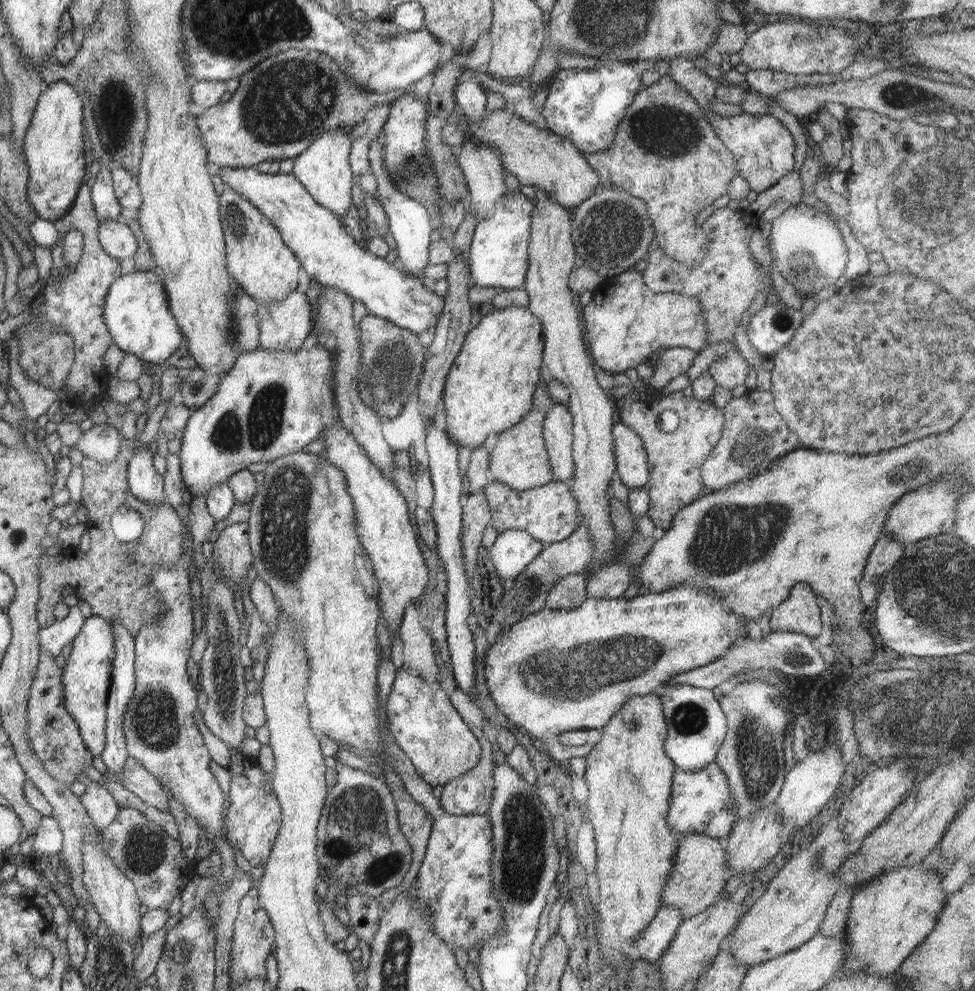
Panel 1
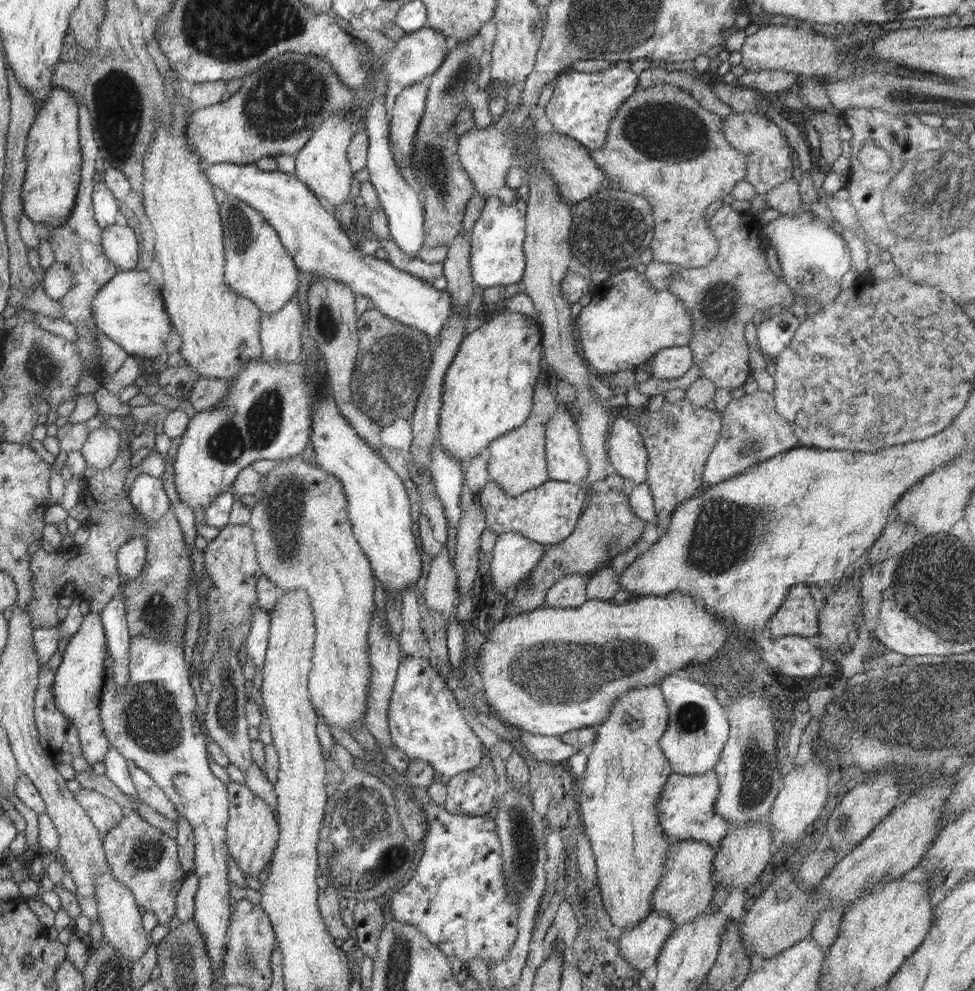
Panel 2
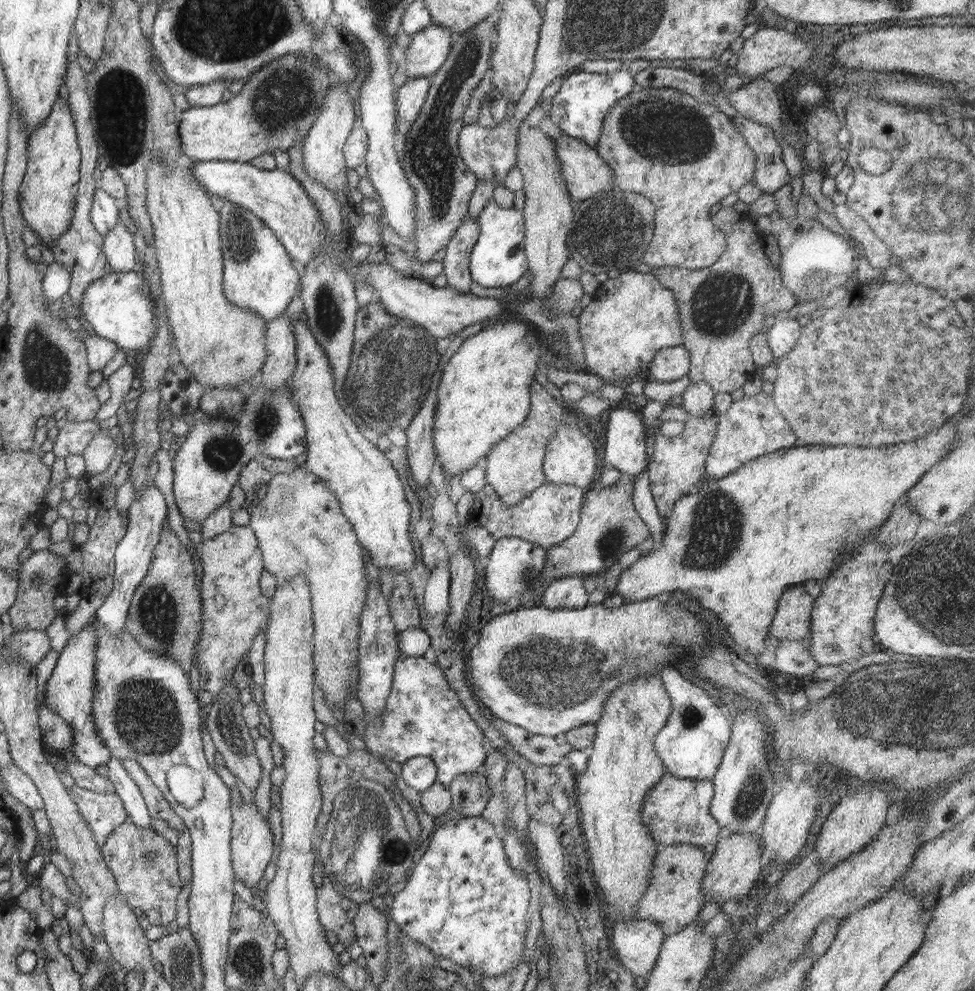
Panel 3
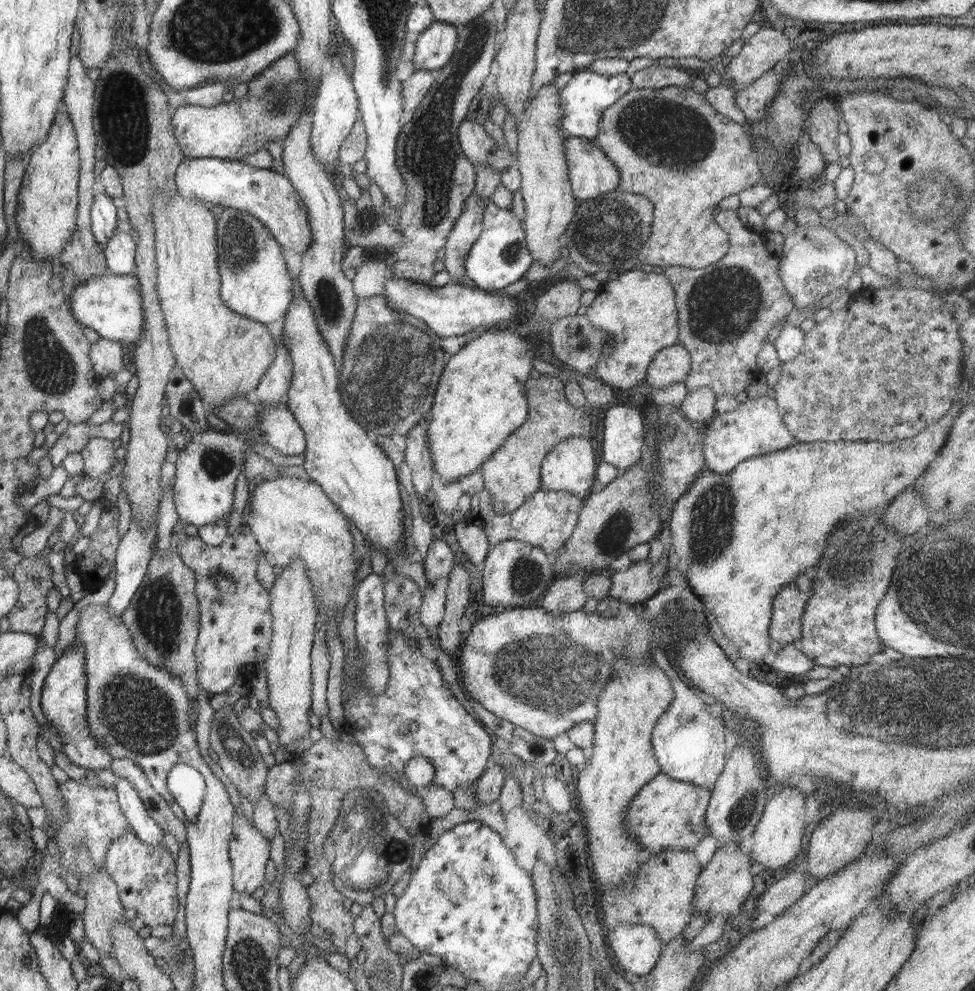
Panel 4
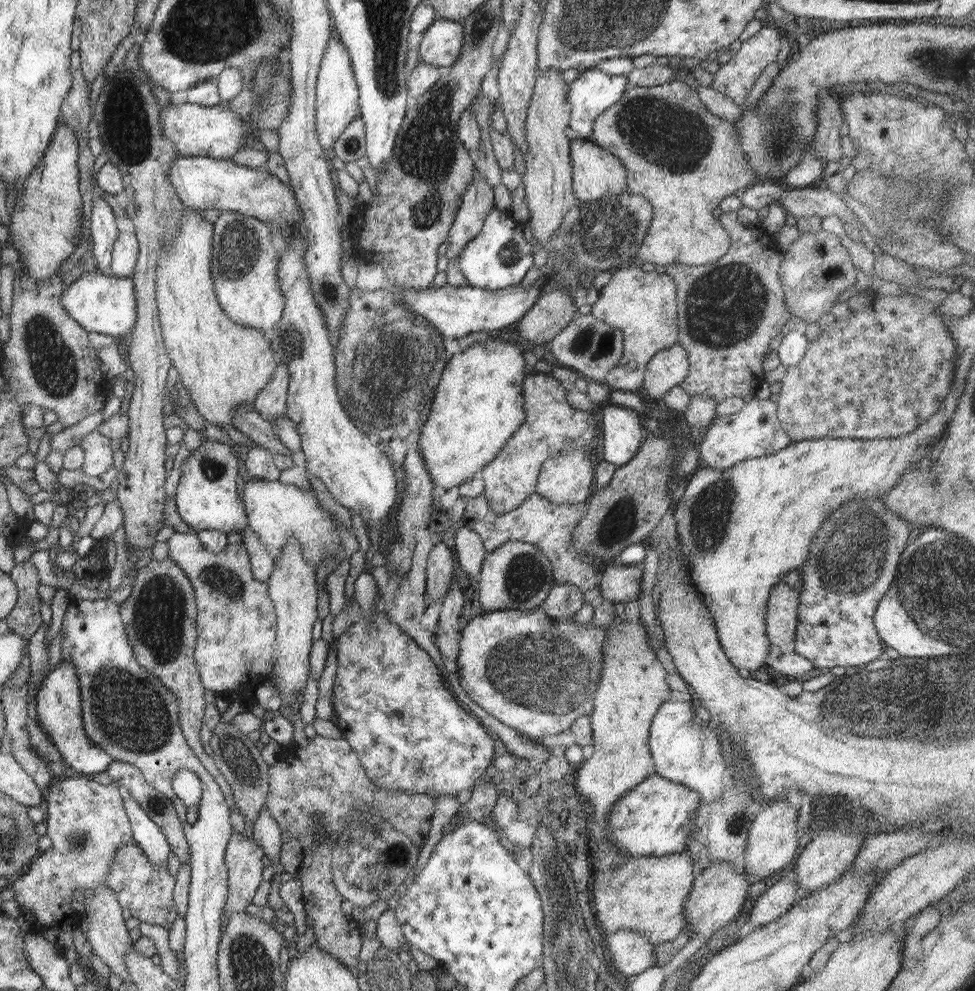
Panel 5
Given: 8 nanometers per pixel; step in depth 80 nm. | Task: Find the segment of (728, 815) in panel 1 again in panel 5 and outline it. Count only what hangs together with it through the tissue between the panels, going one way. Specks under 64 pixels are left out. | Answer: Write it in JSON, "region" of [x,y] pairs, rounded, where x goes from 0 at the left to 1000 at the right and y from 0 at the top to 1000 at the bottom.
{"region":[[[668,781],[628,812],[623,823],[624,850],[635,862],[650,866],[701,860],[716,810],[720,810],[717,799]]]}

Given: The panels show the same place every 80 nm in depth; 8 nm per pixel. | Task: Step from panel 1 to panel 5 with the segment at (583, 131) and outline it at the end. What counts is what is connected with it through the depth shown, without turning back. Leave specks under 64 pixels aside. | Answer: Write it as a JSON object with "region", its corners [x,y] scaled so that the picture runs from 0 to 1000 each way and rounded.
{"region":[[[613,68],[606,70],[598,70],[594,78],[583,86],[583,103],[585,103],[585,122],[583,128],[593,133],[595,140],[605,141],[608,136],[609,122],[615,115],[624,111],[626,107],[630,107],[640,92],[645,88],[643,76],[628,77],[622,75]]]}

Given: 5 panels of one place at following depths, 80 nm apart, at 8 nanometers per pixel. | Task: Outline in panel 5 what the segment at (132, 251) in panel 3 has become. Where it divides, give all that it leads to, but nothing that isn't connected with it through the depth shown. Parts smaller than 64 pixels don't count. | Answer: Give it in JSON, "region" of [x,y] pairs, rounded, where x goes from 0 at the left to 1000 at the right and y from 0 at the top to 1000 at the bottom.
{"region":[[[123,236],[115,249],[113,276],[118,280],[134,280],[142,262],[143,246],[137,236]]]}

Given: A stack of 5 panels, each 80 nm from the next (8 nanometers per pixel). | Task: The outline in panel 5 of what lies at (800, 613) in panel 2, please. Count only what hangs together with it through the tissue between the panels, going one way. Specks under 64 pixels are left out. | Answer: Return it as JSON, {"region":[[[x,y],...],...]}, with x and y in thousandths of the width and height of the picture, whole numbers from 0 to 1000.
{"region":[[[803,586],[794,589],[786,620],[786,642],[791,652],[814,646],[814,636],[818,632],[818,609],[819,595],[812,595]]]}

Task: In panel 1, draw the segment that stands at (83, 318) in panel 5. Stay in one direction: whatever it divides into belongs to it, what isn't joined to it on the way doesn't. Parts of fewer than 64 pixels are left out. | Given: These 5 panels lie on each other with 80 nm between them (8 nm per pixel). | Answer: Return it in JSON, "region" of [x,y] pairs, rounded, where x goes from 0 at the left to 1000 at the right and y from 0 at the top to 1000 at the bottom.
{"region":[[[143,273],[123,277],[111,292],[106,305],[106,322],[117,347],[128,356],[163,368],[173,366],[176,357],[190,341],[176,317],[167,283],[158,273]]]}

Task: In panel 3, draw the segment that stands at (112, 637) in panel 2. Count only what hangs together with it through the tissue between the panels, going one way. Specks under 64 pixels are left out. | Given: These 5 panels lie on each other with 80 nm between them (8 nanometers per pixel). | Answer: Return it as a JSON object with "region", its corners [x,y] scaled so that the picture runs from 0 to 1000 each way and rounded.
{"region":[[[156,486],[149,490],[149,496],[145,501],[138,501],[131,514],[128,540],[117,555],[117,595],[110,601],[107,609],[101,614],[97,620],[97,624],[105,628],[105,632],[109,632],[109,636],[116,643],[129,634],[131,618],[137,604],[137,598],[139,598],[138,594],[142,593],[142,589],[146,588],[153,576],[157,565],[157,555],[162,549],[170,520],[171,511],[168,499]]]}

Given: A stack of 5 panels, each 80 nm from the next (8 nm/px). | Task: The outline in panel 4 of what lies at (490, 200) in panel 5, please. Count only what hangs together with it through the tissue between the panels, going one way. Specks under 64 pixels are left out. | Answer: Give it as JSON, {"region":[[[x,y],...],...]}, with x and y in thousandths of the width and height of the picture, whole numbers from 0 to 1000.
{"region":[[[488,194],[478,202],[475,213],[464,229],[463,236],[455,250],[456,272],[463,279],[462,285],[473,286],[479,280],[476,272],[476,263],[486,244],[493,238],[495,231],[495,216],[501,203]]]}

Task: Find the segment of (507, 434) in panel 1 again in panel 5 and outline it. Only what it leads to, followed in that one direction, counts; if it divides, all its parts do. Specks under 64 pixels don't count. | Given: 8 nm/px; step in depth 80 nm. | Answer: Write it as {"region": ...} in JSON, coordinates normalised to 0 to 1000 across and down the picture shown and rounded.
{"region":[[[566,375],[539,377],[535,398],[538,425],[521,443],[511,460],[491,477],[497,486],[495,499],[501,511],[511,519],[527,515],[549,497],[558,465],[594,450],[605,450],[611,440],[612,425],[608,417],[589,412],[582,405],[582,395]]]}

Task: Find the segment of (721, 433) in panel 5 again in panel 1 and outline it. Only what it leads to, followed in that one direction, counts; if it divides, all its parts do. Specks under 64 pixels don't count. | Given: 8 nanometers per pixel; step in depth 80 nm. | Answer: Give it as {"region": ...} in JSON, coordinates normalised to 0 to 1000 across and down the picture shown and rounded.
{"region":[[[775,393],[767,395],[760,401],[751,401],[742,412],[743,430],[738,444],[719,470],[719,483],[725,495],[741,494],[743,491],[762,485],[771,479],[782,478],[788,471],[791,472],[791,468],[798,461],[822,451],[818,439],[809,433],[804,421],[798,418],[794,403],[791,395]]]}

